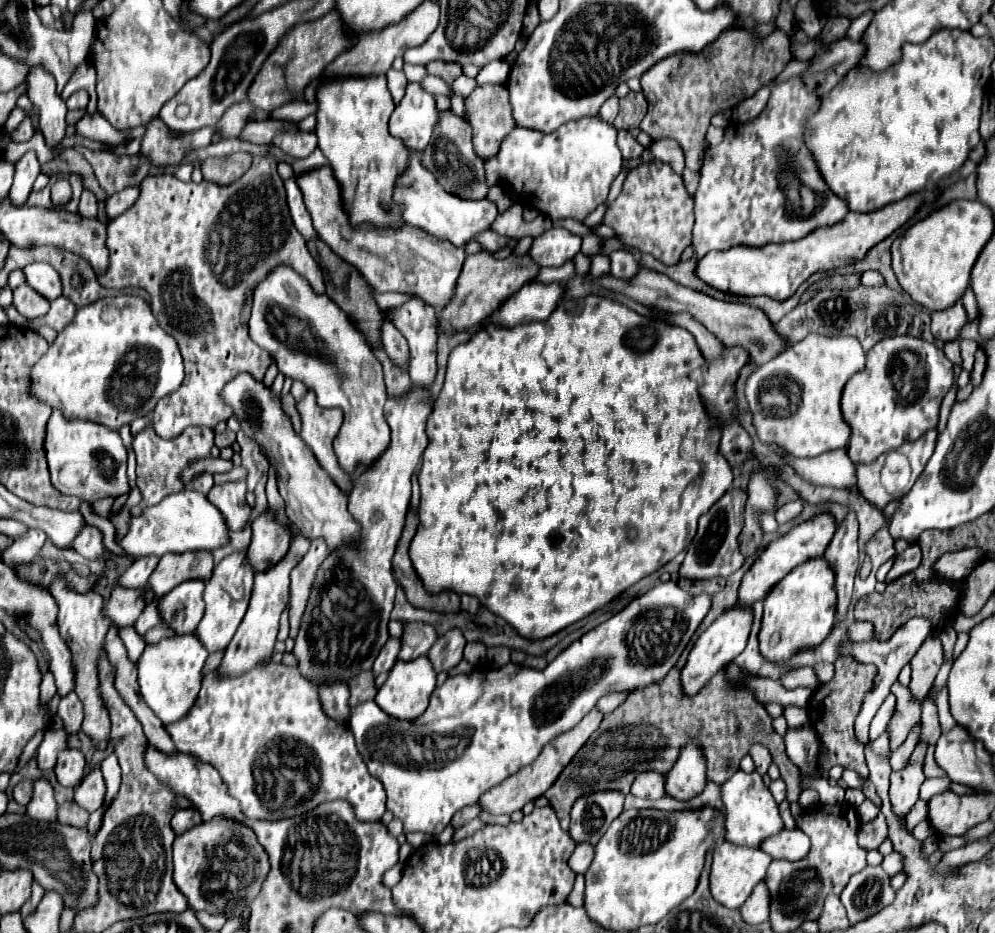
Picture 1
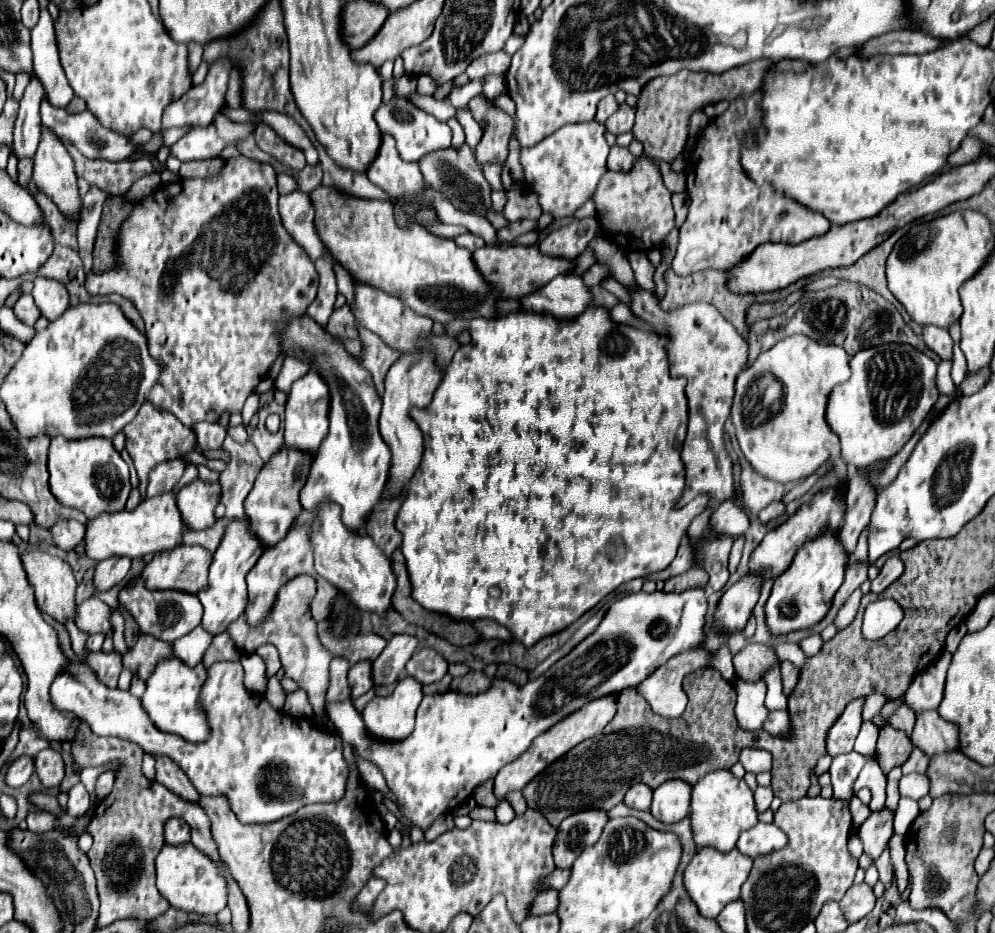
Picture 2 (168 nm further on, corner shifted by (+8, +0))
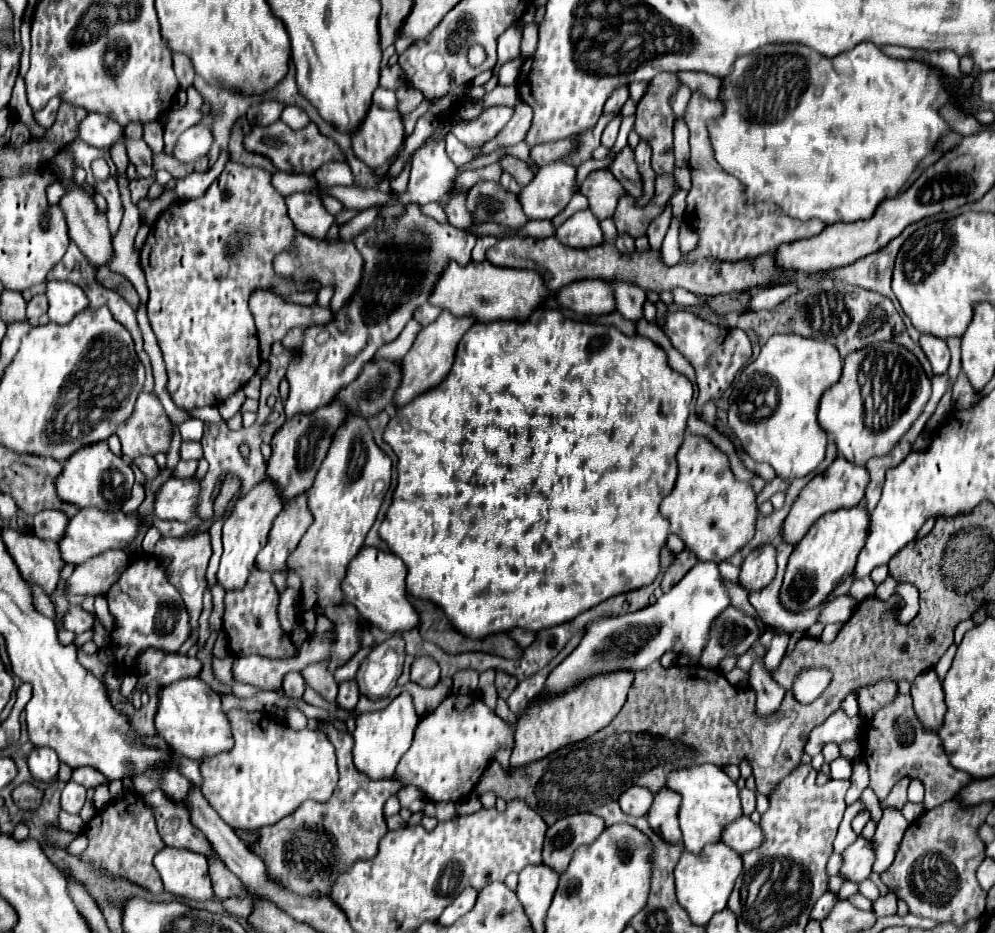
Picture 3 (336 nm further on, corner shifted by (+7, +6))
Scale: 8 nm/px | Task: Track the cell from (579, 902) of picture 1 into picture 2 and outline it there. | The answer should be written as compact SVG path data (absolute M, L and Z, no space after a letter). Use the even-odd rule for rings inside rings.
M547 890L540 893L529 908L529 916L555 912L559 903L558 896L557 890Z

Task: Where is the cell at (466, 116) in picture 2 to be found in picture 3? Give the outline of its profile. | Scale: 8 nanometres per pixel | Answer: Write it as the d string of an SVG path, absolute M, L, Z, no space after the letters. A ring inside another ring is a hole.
M492 106L492 108L486 108L474 120L462 120L458 126L452 128L452 132L468 148L480 148L484 142L492 140L506 126L512 114L514 114L514 108Z

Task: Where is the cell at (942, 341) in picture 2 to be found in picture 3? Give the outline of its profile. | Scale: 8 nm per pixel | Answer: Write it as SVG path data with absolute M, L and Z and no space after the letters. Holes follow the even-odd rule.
M922 334L920 336L920 346L926 352L928 360L932 362L932 372L934 374L944 374L950 364L950 350L944 338L932 338L932 334Z

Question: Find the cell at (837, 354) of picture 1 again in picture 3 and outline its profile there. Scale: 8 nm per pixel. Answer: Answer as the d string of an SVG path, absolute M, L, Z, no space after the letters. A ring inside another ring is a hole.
M776 334L762 346L760 356L742 370L740 382L738 382L740 388L734 388L732 396L730 396L728 426L740 438L744 452L754 462L768 462L780 478L806 476L808 472L816 470L816 466L826 456L828 436L820 428L818 418L816 418L818 402L820 402L820 396L824 394L824 390L834 386L840 380L840 376L842 376L842 358L840 358L840 352L836 350L836 346L828 346L828 342L812 342L812 338L800 338L800 334ZM758 372L764 372L768 376L764 380L772 380L772 384L776 388L776 400L770 400L768 392L758 394L762 388L768 388L768 386L760 386Z

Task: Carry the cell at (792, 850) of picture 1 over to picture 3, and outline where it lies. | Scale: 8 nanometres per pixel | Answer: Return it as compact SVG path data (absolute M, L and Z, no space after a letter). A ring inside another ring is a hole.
M742 816L724 828L722 842L738 854L744 854L748 850L756 850L756 846L764 842L764 834L760 830L760 824L754 824L748 816Z

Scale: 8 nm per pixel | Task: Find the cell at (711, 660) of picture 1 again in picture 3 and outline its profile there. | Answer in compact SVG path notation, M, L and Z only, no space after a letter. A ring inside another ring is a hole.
M764 544L746 556L740 568L740 586L748 594L758 592L772 582L774 574L776 574L776 548L772 544Z

